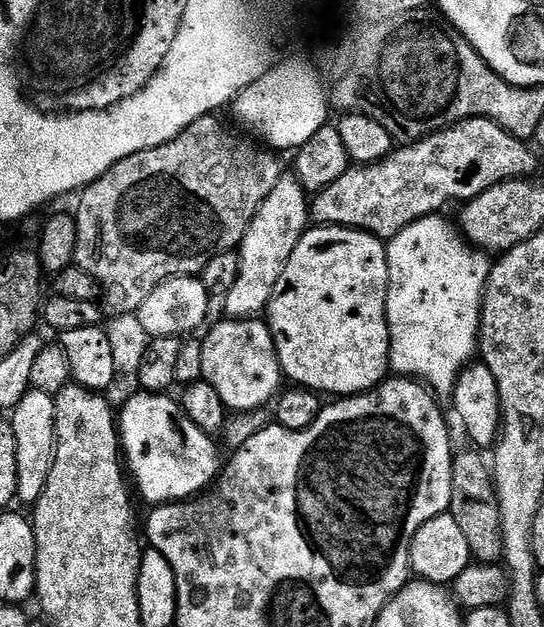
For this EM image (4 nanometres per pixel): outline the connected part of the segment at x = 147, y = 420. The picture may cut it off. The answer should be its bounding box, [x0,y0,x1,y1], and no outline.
[116,391,224,506]

